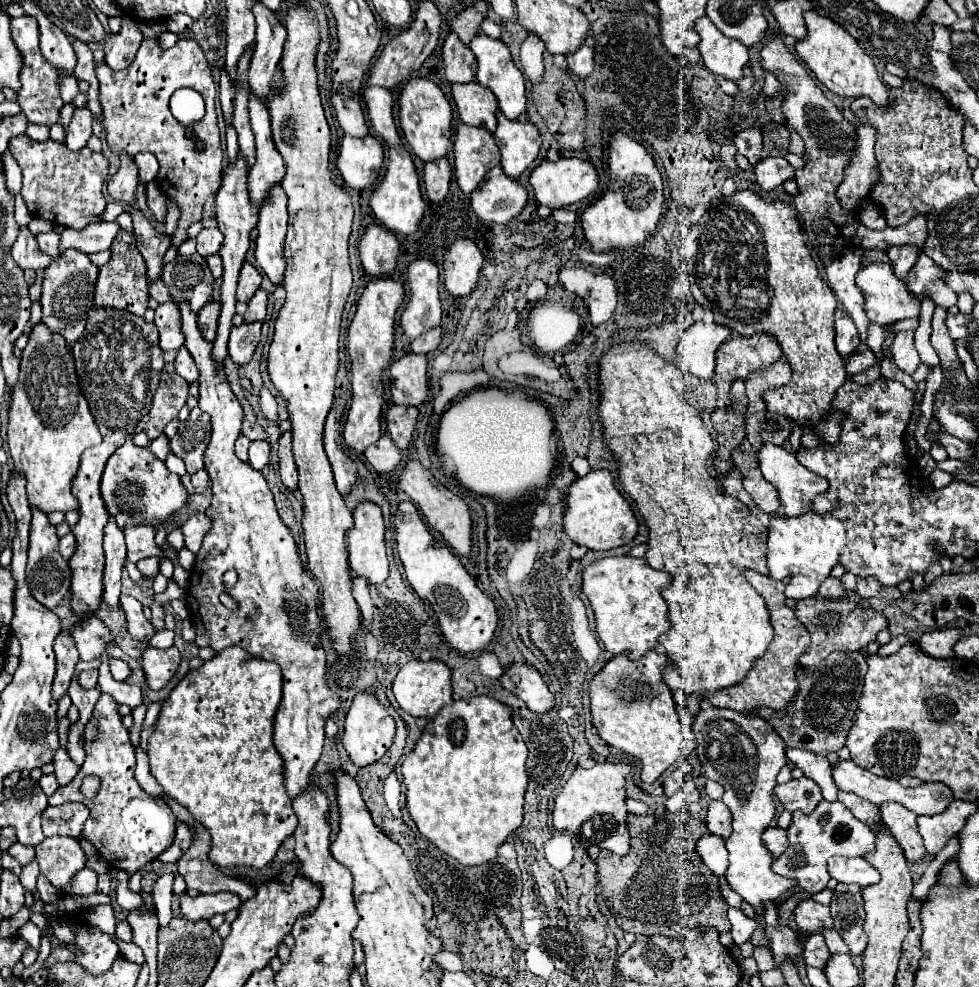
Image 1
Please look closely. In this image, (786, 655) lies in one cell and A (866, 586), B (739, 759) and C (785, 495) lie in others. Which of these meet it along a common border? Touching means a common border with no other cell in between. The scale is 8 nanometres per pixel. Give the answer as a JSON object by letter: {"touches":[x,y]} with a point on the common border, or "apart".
{"A":"apart","B":{"touches":[729,708]},"C":"apart"}

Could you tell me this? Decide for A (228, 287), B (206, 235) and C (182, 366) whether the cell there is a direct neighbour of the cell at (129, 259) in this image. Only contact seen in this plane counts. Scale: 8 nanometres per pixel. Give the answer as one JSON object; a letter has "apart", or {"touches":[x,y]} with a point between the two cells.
{"A":"apart","B":"apart","C":"apart"}

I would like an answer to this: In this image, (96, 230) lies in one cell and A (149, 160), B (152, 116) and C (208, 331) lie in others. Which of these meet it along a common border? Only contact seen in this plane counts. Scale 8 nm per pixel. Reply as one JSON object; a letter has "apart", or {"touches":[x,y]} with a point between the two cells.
{"A":"apart","B":"apart","C":"apart"}

